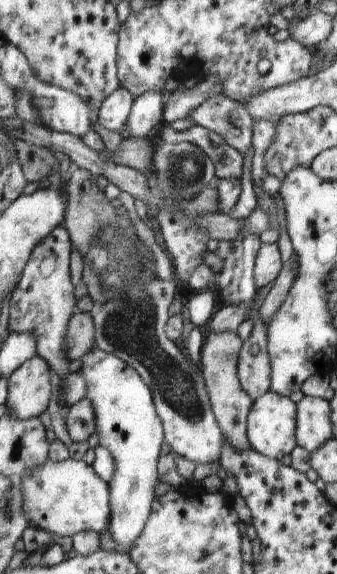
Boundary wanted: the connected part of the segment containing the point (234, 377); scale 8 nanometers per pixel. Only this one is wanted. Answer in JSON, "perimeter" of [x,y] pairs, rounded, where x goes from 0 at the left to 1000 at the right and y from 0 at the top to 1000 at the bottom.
{"perimeter":[[[605,573],[605,599],[593,622],[599,631],[599,655],[623,679],[629,711],[641,720],[641,732],[662,747],[677,774],[700,784],[736,784],[742,770],[733,758],[736,718],[745,718],[754,699],[733,683],[724,683],[706,657],[706,634],[712,606],[721,606],[721,592],[703,580],[665,575],[626,578]]]}

